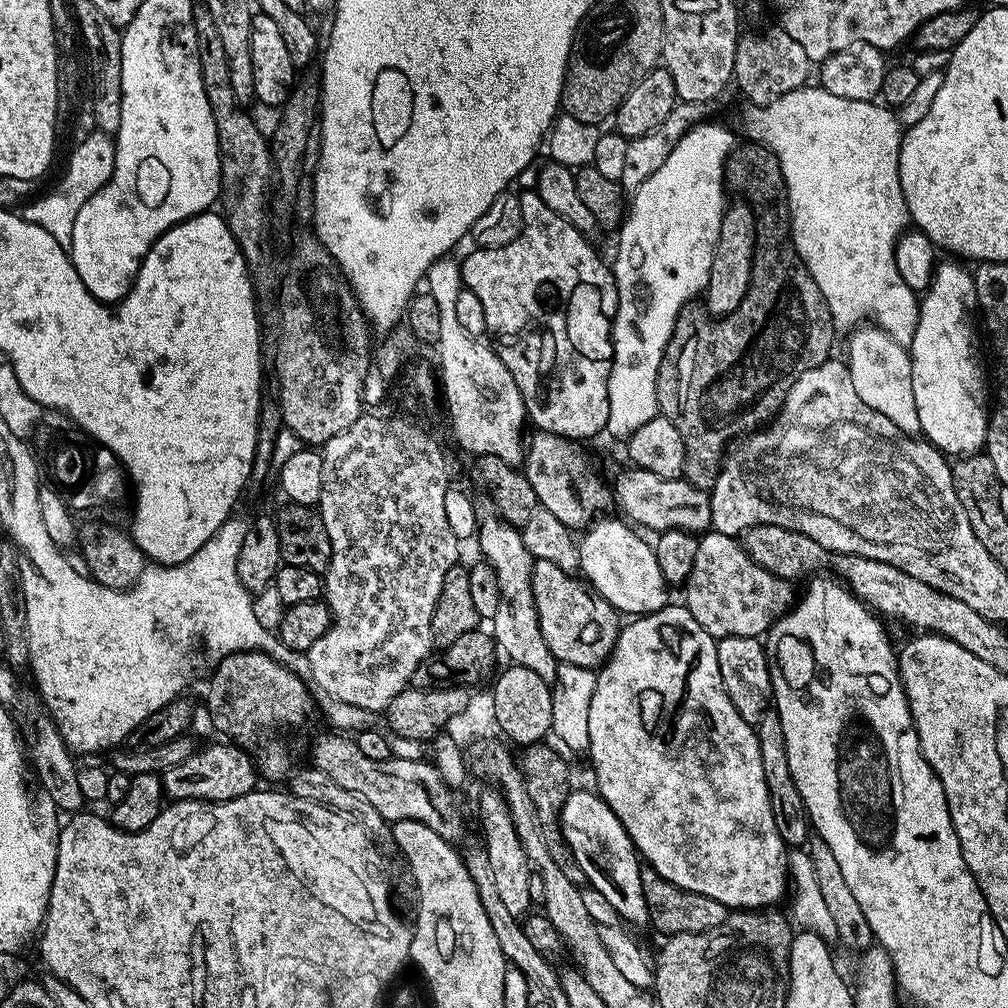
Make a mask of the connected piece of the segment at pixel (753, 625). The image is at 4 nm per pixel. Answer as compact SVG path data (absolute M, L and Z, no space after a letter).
M708 530L698 539L694 564L682 585L682 604L712 636L760 638L792 607L792 588L789 581L755 564L737 537Z

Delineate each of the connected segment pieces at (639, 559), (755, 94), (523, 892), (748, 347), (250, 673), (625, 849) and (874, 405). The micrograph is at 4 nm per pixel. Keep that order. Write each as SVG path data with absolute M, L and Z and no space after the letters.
M604 518L593 519L583 529L584 537L578 540L579 571L591 591L610 602L617 613L629 612L632 618L649 616L652 612L662 610L669 603L670 585L664 581L662 570L658 570L655 547L649 541L647 544L639 536L641 533L623 519L600 519Z
M743 35L737 39L733 81L751 105L764 107L774 98L803 87L809 81L810 67L812 61L806 50L793 39L778 36L770 40L758 40L754 36Z
M488 786L480 796L480 832L484 835L482 851L486 858L490 858L490 875L494 877L494 887L506 905L506 910L510 910L510 914L517 918L529 915L531 908L528 907L534 904L529 893L529 881L534 875L534 869L522 850L522 842L518 842L504 795L492 786Z
M744 143L733 148L724 165L724 179L731 191L733 188L744 195L741 197L752 207L752 216L756 219L757 246L752 254L752 277L748 280L748 289L742 302L738 302L729 316L713 318L700 306L683 308L676 319L670 342L664 347L664 357L656 379L659 415L670 418L670 422L678 426L678 434L682 434L683 479L705 490L711 489L720 473L722 453L729 441L736 438L731 436L739 432L751 433L769 423L779 412L790 386L794 386L794 382L798 382L806 370L814 370L814 366L822 366L822 362L830 359L833 355L832 339L838 335L826 306L826 298L822 298L822 290L818 290L818 282L814 282L795 248L786 242L790 229L788 191L784 185L782 166L763 143Z
M242 651L232 655L223 656L219 659L219 664L208 684L206 692L206 708L210 716L213 728L226 735L233 743L236 743L244 751L251 752L251 755L258 759L264 756L270 758L270 762L257 763L259 777L264 781L272 782L271 785L280 782L285 783L292 775L296 762L283 740L286 730L292 724L300 724L304 717L310 715L314 710L314 698L309 694L309 685L303 682L304 679L299 673L293 672L282 663L278 663L273 656L265 652Z
M569 791L560 807L558 827L570 846L585 881L598 890L620 916L625 925L649 923L646 898L642 894L640 870L642 861L632 844L630 834L618 822L614 810L595 791Z
M872 322L857 327L849 336L852 337L848 340L846 363L854 382L854 390L858 390L858 398L862 398L862 402L866 402L870 410L886 414L886 418L890 418L890 422L894 422L898 430L909 434L919 433L918 402L914 402L912 358L909 349L890 338L886 330Z

